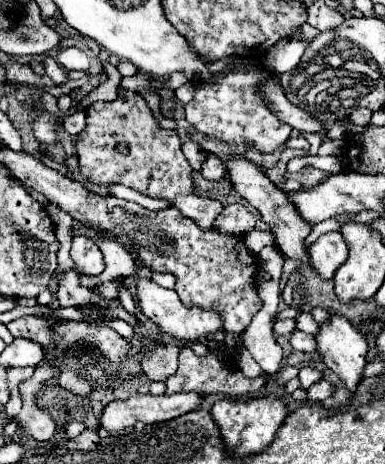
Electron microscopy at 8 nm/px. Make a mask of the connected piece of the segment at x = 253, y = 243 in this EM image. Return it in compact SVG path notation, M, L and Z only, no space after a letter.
M253 229L251 233L247 233L245 243L247 243L249 251L255 251L255 255L257 255L263 247L273 247L273 245L275 245L275 235L273 235L271 231Z

